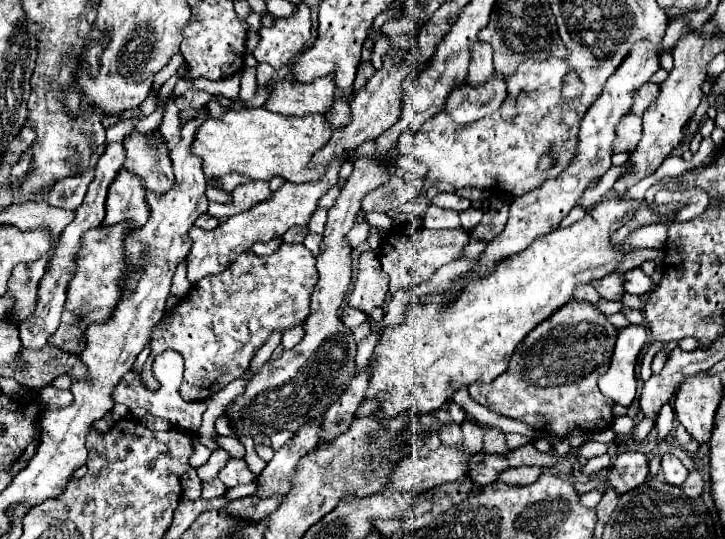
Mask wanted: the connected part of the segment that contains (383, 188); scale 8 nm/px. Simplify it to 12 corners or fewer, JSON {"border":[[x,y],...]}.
{"border":[[395,176],[363,198],[365,212],[389,212],[415,200],[411,182]]}

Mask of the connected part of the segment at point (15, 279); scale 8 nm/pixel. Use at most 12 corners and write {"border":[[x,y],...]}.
{"border":[[49,258],[17,264],[9,280],[17,320],[33,312]]}

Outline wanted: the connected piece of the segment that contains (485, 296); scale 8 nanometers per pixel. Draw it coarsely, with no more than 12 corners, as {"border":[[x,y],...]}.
{"border":[[601,200],[383,328],[375,420],[491,382],[577,284],[623,260]]}

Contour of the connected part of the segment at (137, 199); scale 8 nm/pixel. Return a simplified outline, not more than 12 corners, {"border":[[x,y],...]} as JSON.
{"border":[[123,168],[109,186],[103,226],[139,228],[149,208],[139,178]]}

